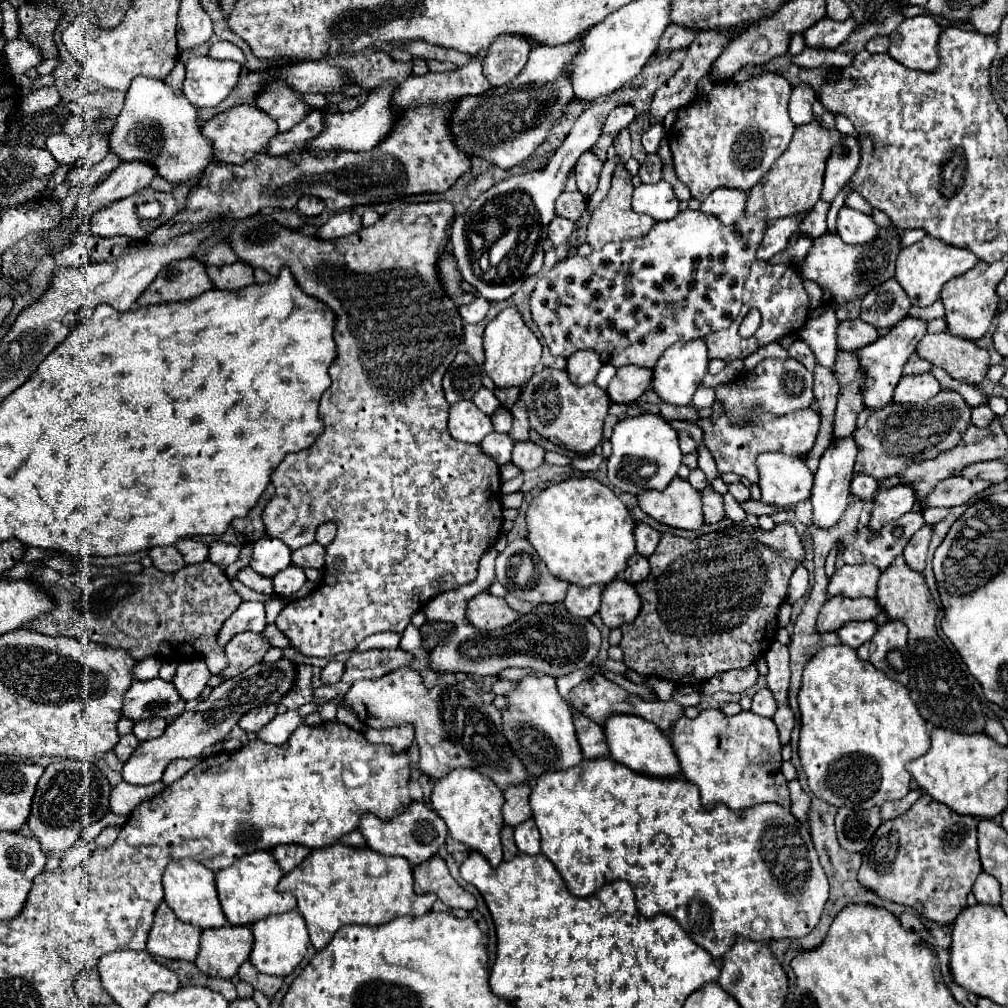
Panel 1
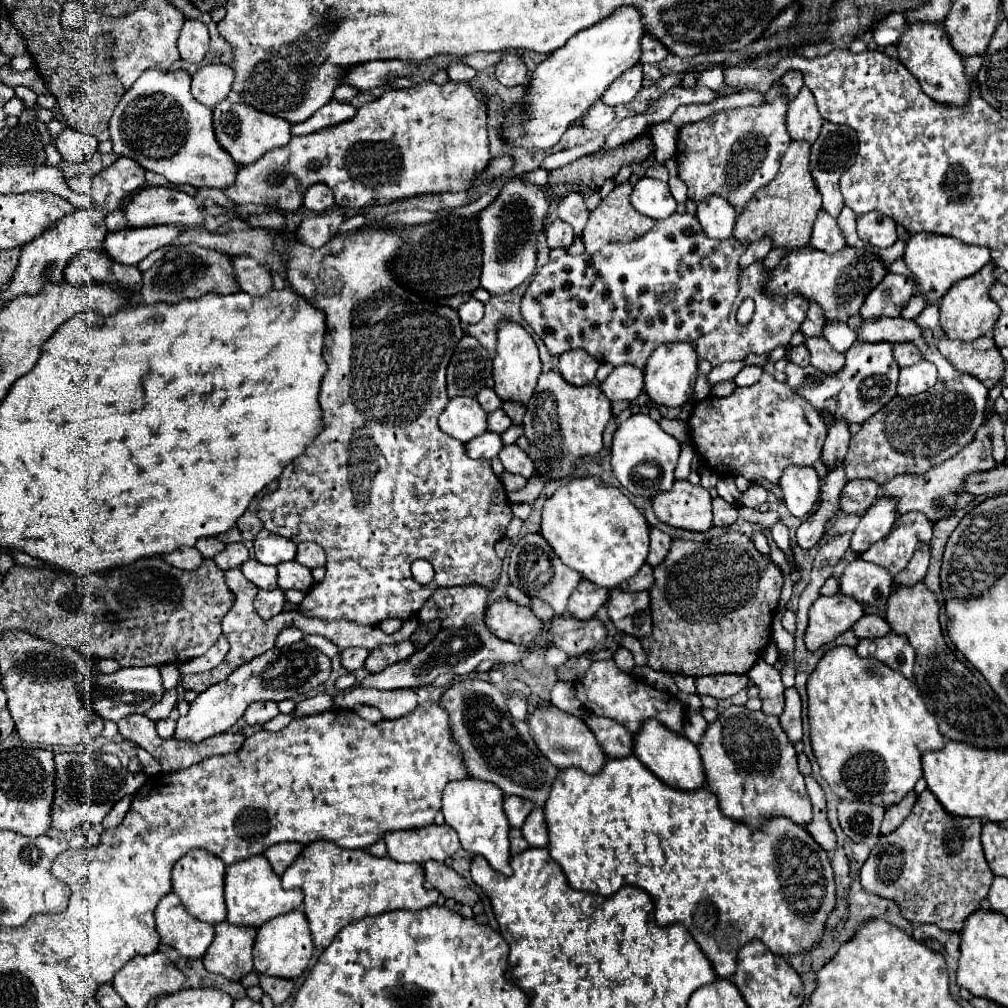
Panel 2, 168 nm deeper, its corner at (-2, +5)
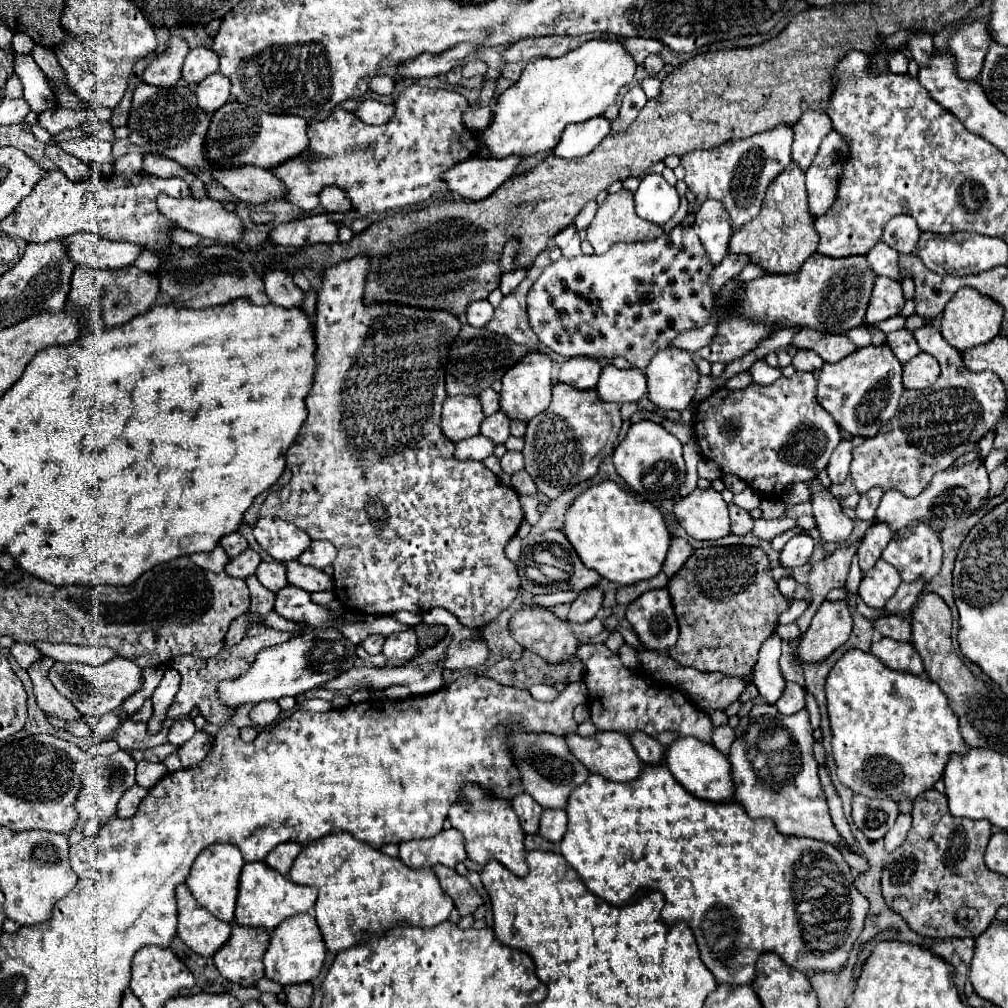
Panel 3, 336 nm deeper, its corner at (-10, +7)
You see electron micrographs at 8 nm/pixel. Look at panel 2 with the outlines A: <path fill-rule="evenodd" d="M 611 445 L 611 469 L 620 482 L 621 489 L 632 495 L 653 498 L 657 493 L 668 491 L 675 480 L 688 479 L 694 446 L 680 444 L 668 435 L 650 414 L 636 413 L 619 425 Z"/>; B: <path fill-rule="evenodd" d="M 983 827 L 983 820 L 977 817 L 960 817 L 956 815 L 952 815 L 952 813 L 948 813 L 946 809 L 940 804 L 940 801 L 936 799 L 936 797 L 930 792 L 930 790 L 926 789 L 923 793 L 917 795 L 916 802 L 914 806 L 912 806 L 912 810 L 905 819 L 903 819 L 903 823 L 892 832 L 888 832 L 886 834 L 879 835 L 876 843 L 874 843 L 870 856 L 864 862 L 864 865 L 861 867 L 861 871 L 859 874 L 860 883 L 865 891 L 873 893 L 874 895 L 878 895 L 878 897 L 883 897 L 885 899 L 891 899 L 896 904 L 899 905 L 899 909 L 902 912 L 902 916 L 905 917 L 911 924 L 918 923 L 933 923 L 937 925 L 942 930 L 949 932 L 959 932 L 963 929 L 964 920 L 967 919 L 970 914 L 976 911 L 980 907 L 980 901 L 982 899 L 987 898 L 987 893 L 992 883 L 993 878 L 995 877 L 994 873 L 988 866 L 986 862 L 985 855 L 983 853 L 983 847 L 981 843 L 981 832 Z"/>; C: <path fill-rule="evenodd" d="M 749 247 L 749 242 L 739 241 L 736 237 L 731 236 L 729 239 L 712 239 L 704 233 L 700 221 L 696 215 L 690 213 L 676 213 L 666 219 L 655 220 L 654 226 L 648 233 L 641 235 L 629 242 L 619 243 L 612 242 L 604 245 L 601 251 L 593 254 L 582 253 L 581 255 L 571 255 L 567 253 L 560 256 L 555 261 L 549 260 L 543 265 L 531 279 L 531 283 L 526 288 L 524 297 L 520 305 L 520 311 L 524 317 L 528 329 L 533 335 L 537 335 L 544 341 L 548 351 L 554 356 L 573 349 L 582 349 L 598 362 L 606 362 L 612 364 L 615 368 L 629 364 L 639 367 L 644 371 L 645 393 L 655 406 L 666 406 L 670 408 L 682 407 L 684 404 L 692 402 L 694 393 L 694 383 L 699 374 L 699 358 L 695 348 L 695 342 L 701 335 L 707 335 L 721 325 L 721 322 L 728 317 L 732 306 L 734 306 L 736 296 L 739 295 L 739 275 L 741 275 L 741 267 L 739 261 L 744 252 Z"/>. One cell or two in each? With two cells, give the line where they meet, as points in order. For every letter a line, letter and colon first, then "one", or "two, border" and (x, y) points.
A: two, border (681, 444), (673, 471), (675, 479)
B: one
C: two, border (694, 344), (686, 341), (664, 342), (649, 355), (643, 368)

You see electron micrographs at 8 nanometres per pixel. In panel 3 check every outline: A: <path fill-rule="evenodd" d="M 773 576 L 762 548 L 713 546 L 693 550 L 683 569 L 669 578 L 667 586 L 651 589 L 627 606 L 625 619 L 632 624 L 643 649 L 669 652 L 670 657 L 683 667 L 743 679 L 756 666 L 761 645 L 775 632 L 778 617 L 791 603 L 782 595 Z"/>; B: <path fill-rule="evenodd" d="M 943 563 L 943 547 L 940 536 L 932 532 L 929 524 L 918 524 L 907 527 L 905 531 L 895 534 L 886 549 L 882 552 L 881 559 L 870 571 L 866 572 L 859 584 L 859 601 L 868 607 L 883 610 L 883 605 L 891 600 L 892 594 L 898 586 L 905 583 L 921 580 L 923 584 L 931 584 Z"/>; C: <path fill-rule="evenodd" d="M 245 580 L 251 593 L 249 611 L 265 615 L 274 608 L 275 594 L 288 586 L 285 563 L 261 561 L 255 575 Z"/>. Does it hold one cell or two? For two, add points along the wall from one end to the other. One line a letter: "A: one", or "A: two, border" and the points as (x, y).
A: two, border (667, 586), (671, 605), (678, 621), (677, 639), (675, 645), (668, 651)
B: two, border (881, 558), (895, 568), (902, 582)
C: two, border (255, 575), (269, 590), (275, 593)

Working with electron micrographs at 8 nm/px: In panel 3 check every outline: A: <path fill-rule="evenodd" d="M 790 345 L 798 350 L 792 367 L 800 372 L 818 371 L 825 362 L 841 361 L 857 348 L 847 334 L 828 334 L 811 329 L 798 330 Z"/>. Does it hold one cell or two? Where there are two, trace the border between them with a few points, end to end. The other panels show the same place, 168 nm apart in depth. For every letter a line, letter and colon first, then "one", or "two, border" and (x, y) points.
A: two, border (798, 350), (800, 348), (812, 350), (824, 362)

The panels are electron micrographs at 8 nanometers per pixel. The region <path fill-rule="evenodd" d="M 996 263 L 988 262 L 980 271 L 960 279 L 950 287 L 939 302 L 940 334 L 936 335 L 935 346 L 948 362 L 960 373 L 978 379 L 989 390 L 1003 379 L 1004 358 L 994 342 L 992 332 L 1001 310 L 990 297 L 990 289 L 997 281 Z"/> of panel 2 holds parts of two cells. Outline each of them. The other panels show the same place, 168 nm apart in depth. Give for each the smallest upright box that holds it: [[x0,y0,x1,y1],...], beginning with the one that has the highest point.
[[939,262,1001,341],[935,333,1005,390]]

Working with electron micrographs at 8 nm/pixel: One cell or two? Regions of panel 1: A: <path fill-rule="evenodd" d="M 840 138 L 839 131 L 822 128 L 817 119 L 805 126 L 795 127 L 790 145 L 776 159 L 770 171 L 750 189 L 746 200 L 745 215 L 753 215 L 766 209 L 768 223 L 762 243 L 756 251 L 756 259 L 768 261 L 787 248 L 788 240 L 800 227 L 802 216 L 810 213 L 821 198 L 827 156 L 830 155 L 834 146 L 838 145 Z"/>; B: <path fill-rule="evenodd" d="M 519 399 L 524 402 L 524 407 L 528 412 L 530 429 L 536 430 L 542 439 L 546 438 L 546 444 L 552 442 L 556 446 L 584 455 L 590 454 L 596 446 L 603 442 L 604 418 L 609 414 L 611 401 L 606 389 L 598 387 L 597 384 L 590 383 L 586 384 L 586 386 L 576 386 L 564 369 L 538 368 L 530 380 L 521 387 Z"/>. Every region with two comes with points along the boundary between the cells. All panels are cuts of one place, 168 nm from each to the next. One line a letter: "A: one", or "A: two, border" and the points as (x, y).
A: two, border (801, 217), (779, 217), (768, 224)
B: one

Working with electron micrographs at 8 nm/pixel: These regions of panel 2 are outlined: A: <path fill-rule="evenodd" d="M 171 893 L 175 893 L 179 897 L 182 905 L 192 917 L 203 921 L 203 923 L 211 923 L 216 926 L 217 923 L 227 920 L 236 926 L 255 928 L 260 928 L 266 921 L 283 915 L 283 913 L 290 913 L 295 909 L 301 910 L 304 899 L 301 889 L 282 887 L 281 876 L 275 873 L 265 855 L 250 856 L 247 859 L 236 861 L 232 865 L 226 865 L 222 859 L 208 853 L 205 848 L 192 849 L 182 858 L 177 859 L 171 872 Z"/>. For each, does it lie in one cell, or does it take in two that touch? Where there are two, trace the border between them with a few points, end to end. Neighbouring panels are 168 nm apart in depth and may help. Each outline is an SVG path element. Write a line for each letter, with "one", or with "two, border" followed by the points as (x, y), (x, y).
A: two, border (227, 865), (223, 876), (223, 896), (227, 919)

